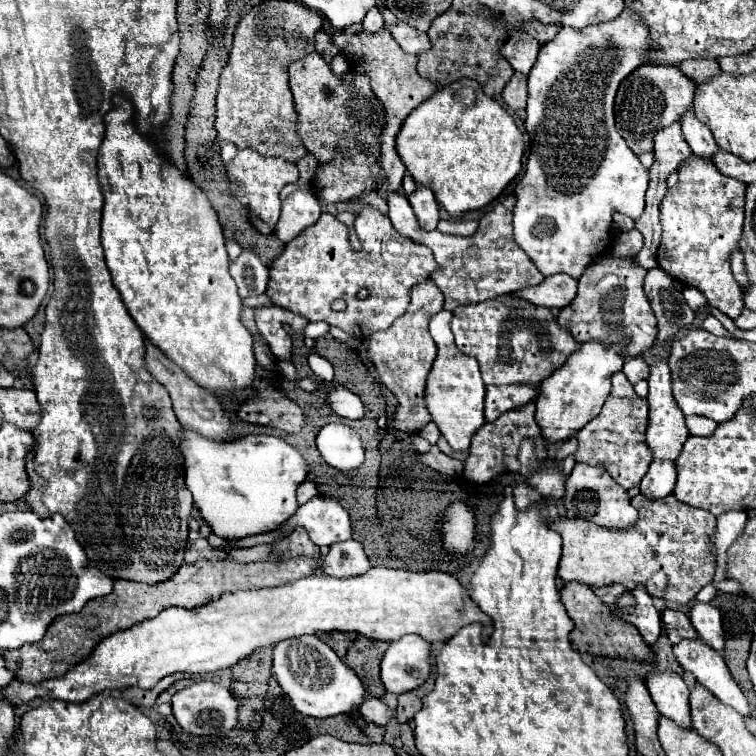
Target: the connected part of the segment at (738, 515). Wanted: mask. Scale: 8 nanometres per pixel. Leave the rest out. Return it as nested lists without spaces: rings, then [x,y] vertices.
[[[727,512],[717,518],[717,532],[715,532],[715,550],[717,550],[717,572],[715,582],[727,578],[727,548],[743,534],[747,522],[747,514],[743,512]]]

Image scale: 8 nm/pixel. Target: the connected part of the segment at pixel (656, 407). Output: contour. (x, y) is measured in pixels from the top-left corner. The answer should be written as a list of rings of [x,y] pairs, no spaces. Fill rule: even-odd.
[[[655,358],[651,364],[649,364],[651,372],[649,372],[649,396],[647,396],[647,402],[649,402],[649,426],[647,426],[647,446],[653,454],[655,460],[677,460],[685,440],[689,438],[689,432],[685,428],[685,418],[683,414],[679,414],[679,408],[675,406],[675,400],[671,398],[671,374],[669,374],[669,366],[663,358]]]

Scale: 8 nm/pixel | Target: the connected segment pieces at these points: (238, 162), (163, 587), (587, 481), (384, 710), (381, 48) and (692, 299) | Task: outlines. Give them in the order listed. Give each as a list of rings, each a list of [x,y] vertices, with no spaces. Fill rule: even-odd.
[[[243,148],[237,152],[237,156],[231,162],[225,164],[225,174],[229,180],[231,194],[233,196],[241,194],[247,200],[249,222],[255,226],[255,230],[261,234],[273,234],[275,224],[279,220],[279,212],[281,212],[279,192],[283,186],[297,182],[297,178],[299,178],[297,166],[291,162],[285,162],[281,158],[265,158],[251,148]]]
[[[297,556],[289,560],[267,560],[267,562],[249,562],[249,564],[241,564],[235,560],[213,560],[213,562],[199,560],[195,564],[181,566],[175,576],[155,586],[119,580],[114,582],[115,588],[111,594],[89,600],[81,612],[55,618],[49,624],[43,640],[33,644],[23,644],[17,650],[7,650],[3,654],[5,668],[11,670],[15,678],[19,678],[21,682],[43,682],[49,678],[59,678],[79,662],[85,662],[93,654],[95,644],[99,644],[107,636],[127,630],[133,624],[141,623],[146,619],[155,618],[161,610],[169,606],[199,608],[219,598],[223,592],[235,592],[245,588],[259,588],[259,586],[281,586],[319,572],[323,572],[321,558],[315,560],[315,558]]]
[[[575,464],[571,476],[567,478],[567,498],[565,508],[569,518],[589,520],[597,526],[605,528],[629,528],[637,522],[637,510],[631,506],[627,490],[619,486],[605,468],[589,466],[589,464]]]
[[[365,696],[363,704],[359,706],[359,712],[367,722],[373,722],[379,726],[385,726],[387,720],[391,718],[391,710],[385,706],[385,702],[379,698],[373,698],[373,696],[371,698]]]
[[[381,28],[379,32],[373,32],[373,34],[365,32],[365,30],[359,34],[335,32],[331,36],[331,42],[349,60],[351,70],[369,76],[371,90],[385,110],[383,112],[383,132],[379,138],[379,154],[381,154],[381,168],[383,168],[383,174],[387,180],[383,184],[379,184],[377,192],[379,192],[379,196],[397,192],[401,188],[401,180],[403,180],[407,168],[395,150],[395,138],[397,138],[407,114],[411,114],[421,102],[425,102],[431,94],[435,94],[439,84],[417,74],[417,56],[403,52],[401,46],[391,36],[391,32],[385,28]]]
[[[685,288],[685,290],[683,290],[683,296],[685,296],[685,302],[687,302],[693,310],[697,310],[697,308],[701,308],[701,306],[707,304],[705,296],[703,296],[697,288]]]

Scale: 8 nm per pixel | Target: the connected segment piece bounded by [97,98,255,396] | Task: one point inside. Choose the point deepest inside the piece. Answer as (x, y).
(164, 246)

